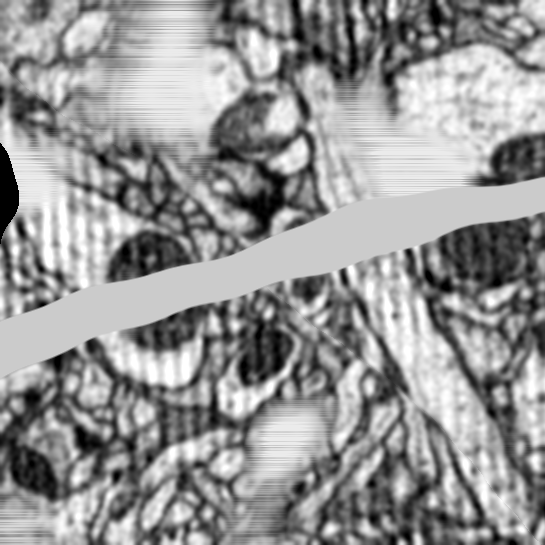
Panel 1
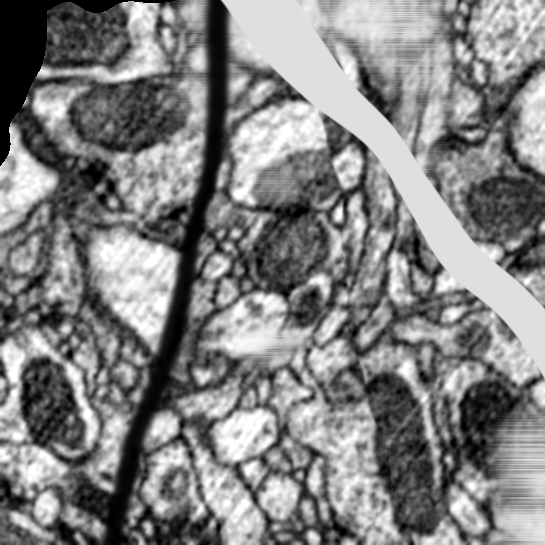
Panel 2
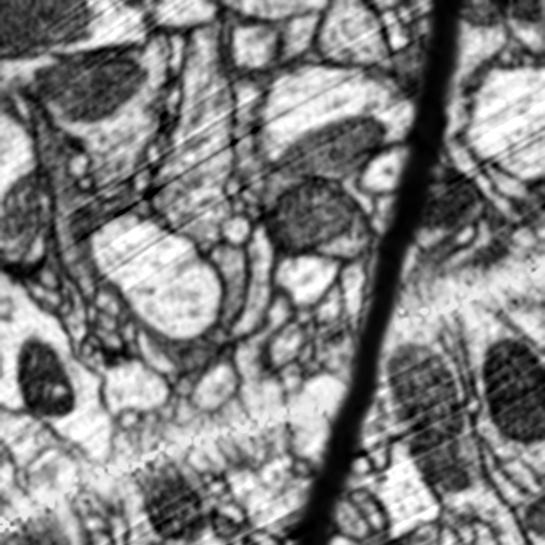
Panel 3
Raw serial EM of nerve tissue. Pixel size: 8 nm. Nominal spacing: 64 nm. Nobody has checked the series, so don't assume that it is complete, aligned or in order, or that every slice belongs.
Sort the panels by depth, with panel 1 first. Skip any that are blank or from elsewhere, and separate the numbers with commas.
1, 2, 3

